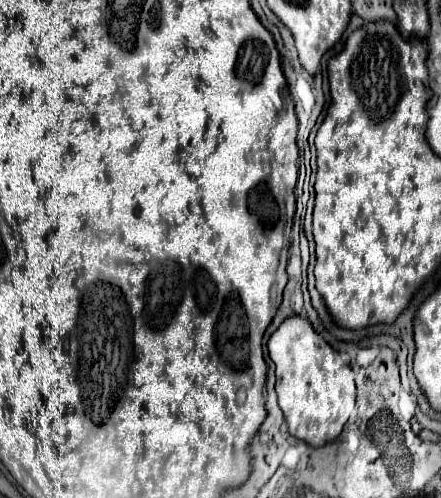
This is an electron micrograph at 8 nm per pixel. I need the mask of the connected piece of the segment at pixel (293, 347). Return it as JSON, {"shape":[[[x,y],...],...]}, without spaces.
{"shape":[[[300,315],[288,317],[272,333],[268,355],[276,365],[276,393],[290,435],[306,441],[310,447],[324,447],[326,443],[336,441],[356,399],[350,365],[314,331],[310,321]]]}

